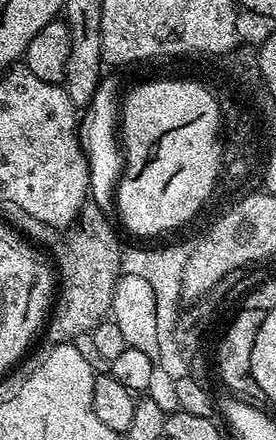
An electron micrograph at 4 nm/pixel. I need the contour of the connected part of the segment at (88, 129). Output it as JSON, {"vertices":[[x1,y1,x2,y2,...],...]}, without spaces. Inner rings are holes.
{"vertices":[[103,77,81,115,78,133,80,146,88,160,89,197,107,214,115,209,116,189,123,174,123,151,118,143,118,123,121,118,122,90,120,94,120,82,116,78]]}

